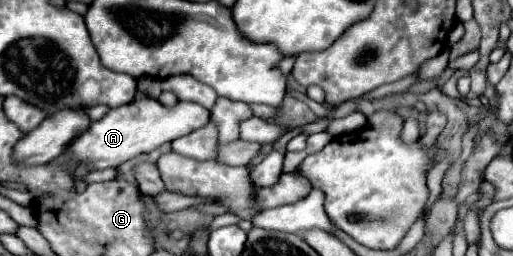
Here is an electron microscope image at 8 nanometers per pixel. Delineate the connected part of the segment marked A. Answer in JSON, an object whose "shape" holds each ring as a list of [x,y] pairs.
{"shape":[[[141,98],[133,100],[131,104],[123,104],[119,108],[109,110],[105,118],[99,122],[91,122],[91,128],[83,132],[67,150],[67,156],[71,158],[71,164],[91,164],[95,170],[105,168],[117,168],[123,162],[151,152],[163,144],[171,144],[173,140],[187,136],[199,128],[203,128],[209,122],[209,110],[201,104],[179,100],[175,106],[163,106],[157,98]]]}

